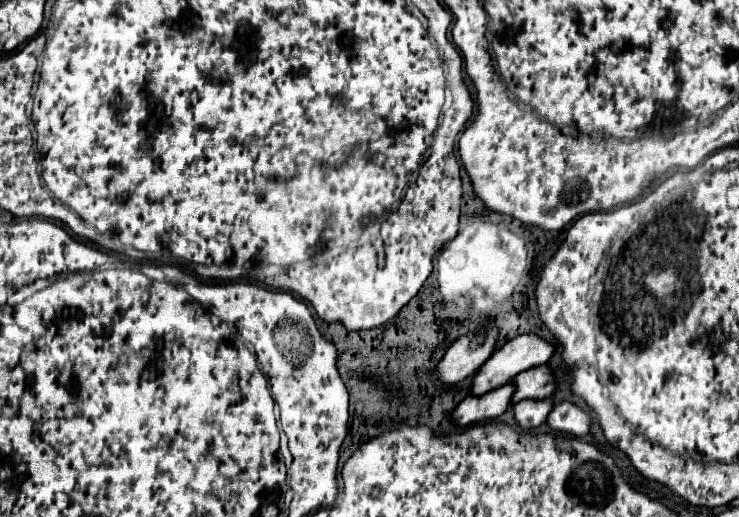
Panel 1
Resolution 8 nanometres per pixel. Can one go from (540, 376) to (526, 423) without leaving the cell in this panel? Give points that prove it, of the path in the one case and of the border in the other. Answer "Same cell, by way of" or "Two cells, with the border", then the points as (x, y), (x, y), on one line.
Two cells, with the border (512, 404), (519, 403), (519, 401), (524, 401), (525, 399), (543, 400), (549, 398)

